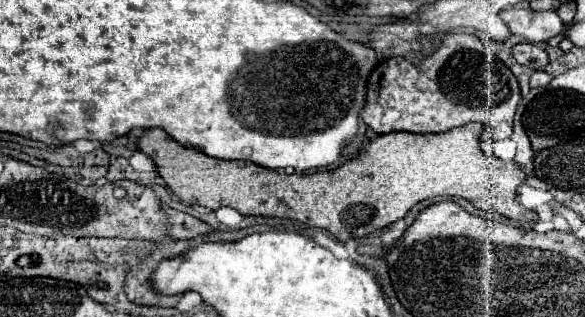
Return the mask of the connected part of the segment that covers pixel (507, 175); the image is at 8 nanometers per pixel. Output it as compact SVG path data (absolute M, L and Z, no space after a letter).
M467 123L455 127L447 133L385 133L371 139L365 149L331 171L315 171L315 173L277 173L273 169L263 169L251 161L223 161L203 155L193 147L183 147L173 141L163 129L147 129L137 145L139 151L145 153L157 167L157 173L165 179L165 185L171 193L179 197L181 203L199 205L209 211L217 211L221 205L239 211L241 215L271 215L301 221L309 227L327 229L339 241L349 241L355 237L365 237L377 229L391 225L393 221L407 215L407 211L423 199L431 197L463 197L475 207L487 213L499 213L513 221L535 221L537 213L519 207L515 199L517 187L525 181L525 173L517 163L501 161L489 157L481 149L481 131L479 123Z

